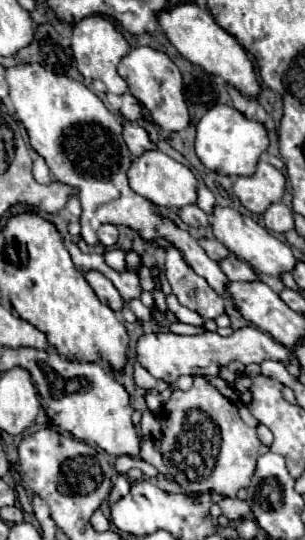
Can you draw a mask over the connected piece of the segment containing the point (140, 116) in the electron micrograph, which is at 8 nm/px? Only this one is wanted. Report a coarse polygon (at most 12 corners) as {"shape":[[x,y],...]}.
{"shape":[[133,94],[121,96],[121,112],[131,122],[147,120],[149,112],[133,98]]}

